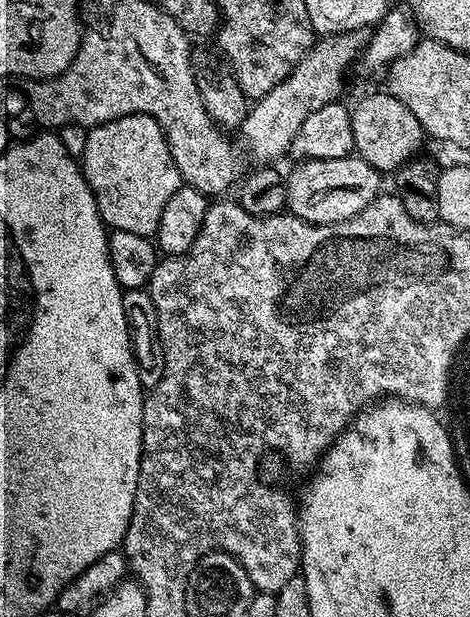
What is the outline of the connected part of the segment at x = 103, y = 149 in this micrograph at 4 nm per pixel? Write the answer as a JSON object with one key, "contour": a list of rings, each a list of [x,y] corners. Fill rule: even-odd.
{"contour":[[[145,114],[122,116],[118,120],[91,127],[86,136],[82,169],[105,227],[122,232],[134,232],[134,236],[143,238],[152,238],[155,235],[166,203],[182,185],[180,173],[174,164],[174,156],[170,156],[170,148],[162,128]]]}

